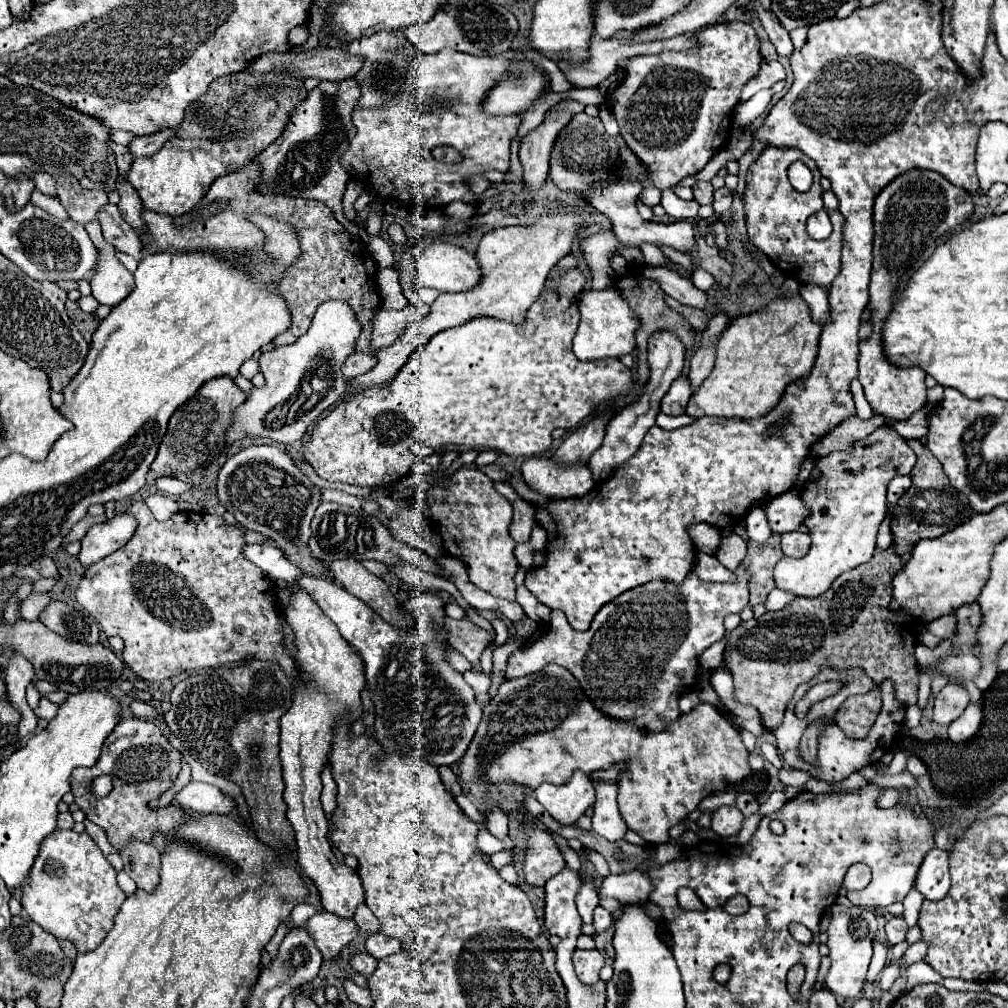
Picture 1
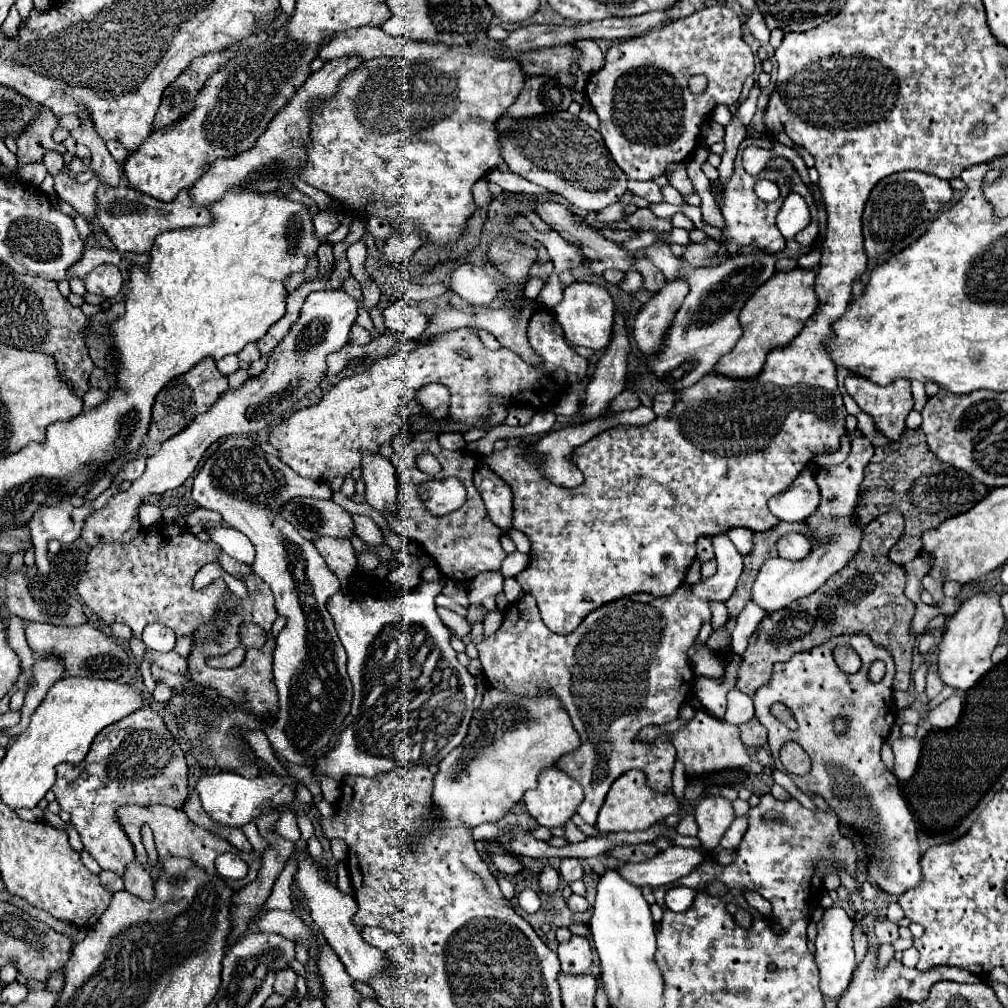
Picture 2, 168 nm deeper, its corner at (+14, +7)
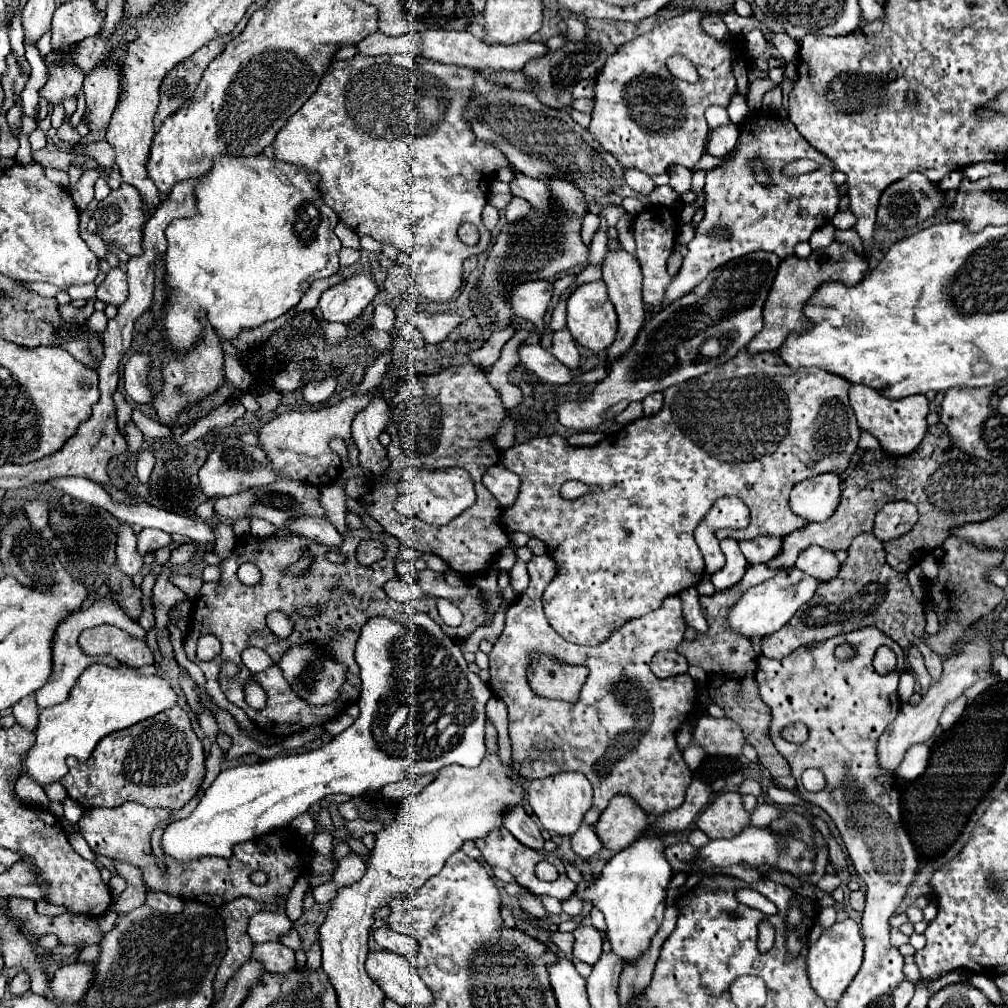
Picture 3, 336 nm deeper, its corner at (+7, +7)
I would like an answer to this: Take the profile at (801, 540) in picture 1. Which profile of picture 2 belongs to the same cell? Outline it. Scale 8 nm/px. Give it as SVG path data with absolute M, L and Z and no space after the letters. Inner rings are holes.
M786 533L784 537L778 539L776 547L778 547L778 555L790 561L804 559L804 555L808 555L808 551L812 549L810 541L800 533Z

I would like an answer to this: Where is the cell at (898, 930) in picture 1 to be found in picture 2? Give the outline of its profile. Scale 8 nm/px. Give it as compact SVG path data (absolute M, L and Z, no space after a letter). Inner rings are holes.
M884 919L884 921L876 921L874 925L874 935L878 943L892 943L898 939L898 925Z

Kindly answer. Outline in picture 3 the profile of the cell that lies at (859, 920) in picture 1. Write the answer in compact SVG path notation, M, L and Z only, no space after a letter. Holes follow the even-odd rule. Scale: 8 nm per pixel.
M853 919L837 921L829 929L821 933L817 943L809 945L807 953L807 975L811 981L811 987L815 993L825 999L825 1001L839 1001L853 977L857 975L863 959L863 939L861 939L861 929Z

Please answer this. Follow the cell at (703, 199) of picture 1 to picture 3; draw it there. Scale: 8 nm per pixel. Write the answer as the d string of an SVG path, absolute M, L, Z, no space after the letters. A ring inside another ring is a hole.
M681 165L669 167L669 187L679 195L683 195L691 189L691 177L693 177L693 173Z

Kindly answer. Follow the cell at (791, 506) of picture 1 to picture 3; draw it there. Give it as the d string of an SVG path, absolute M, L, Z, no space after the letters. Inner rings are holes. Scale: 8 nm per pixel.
M835 473L815 475L793 487L789 505L807 521L827 521L839 507L841 479Z

